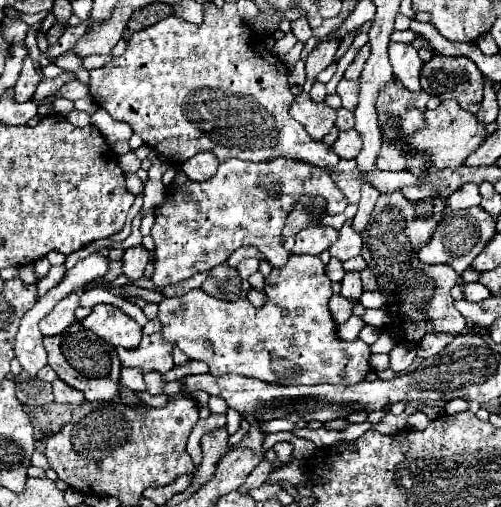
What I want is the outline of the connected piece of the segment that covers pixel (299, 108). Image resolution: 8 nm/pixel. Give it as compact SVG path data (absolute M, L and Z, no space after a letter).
M301 93L291 103L291 117L295 117L315 141L323 141L323 137L335 125L337 113L325 103L315 103L309 93Z

